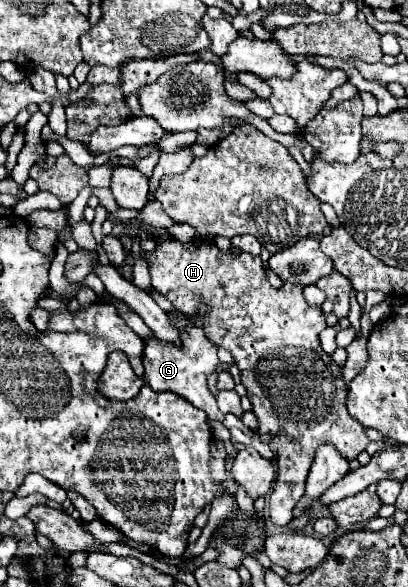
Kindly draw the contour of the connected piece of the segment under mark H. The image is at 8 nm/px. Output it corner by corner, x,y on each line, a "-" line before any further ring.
166,239
158,245
154,253
148,253
152,285
160,291
176,309
186,315
196,315
198,303
208,303
210,313
204,319
204,333
218,347
226,347
234,363
240,369
242,385
248,391
248,399
258,417
258,433
264,443
268,443
276,451
276,467
278,477
274,483
274,491
268,497
270,521
274,525
286,525
292,519
292,509
296,501
304,493
304,483
314,461
314,453
320,445
334,445
338,453
352,461
366,449
370,439
366,437
366,427
360,427
356,419
348,415
346,395
348,387
342,377
342,367
320,347
320,331
326,329
326,315
320,305
310,305
298,283
284,283
280,289
274,289
262,269
262,261
258,255
240,251
240,253
220,253
218,247
210,241
194,239
190,243
180,243
174,239

